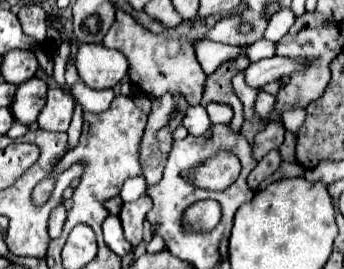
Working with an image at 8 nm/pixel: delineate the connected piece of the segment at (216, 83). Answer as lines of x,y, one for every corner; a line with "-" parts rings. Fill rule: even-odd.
241,54
237,59
227,60
223,66
217,68
217,72
207,76
205,90
203,90
203,100
201,100
203,106
207,106
209,102
221,102
221,104
229,104
233,108
235,116
230,122
230,127
235,132
239,132
241,129
243,112
241,112
241,100
237,100
233,94
231,78
237,72
243,72
249,64
249,58
245,54

